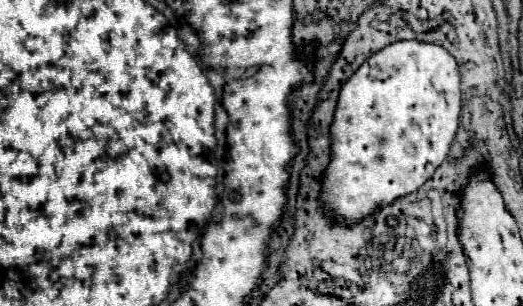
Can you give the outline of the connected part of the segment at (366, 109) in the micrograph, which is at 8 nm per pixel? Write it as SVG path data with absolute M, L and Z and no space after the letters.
M397 41L377 51L341 87L341 103L337 101L331 125L333 159L327 167L321 191L323 209L333 217L343 217L347 225L353 225L377 207L417 191L445 161L457 133L459 113L459 67L449 51L421 41Z

